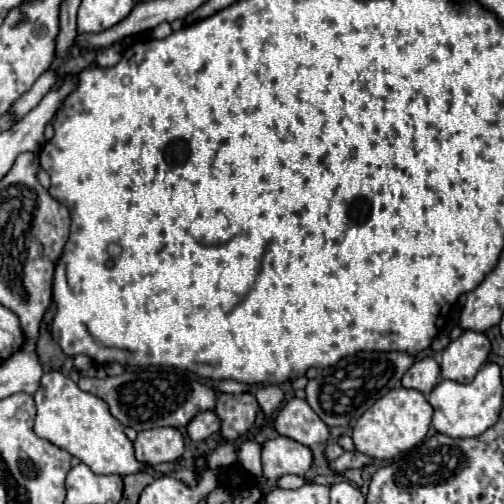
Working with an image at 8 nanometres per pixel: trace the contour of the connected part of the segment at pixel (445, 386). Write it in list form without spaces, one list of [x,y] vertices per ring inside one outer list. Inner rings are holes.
[[[485,363],[475,379],[467,385],[455,381],[441,381],[429,395],[427,401],[433,407],[433,427],[437,433],[459,439],[459,437],[475,437],[483,431],[491,429],[497,423],[499,411],[503,407],[503,385],[501,385],[501,369],[495,363]]]

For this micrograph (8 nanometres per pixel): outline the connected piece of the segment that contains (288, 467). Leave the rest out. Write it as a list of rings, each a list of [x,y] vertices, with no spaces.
[[[277,437],[277,439],[269,439],[261,445],[261,462],[262,475],[267,479],[265,485],[261,489],[262,495],[266,495],[271,487],[275,487],[277,479],[285,473],[295,473],[295,475],[303,475],[305,471],[309,471],[313,461],[311,449],[287,439],[287,437]]]

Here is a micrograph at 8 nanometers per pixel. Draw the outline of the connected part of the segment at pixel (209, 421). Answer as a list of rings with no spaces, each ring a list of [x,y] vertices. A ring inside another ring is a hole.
[[[203,411],[195,415],[195,419],[191,419],[191,423],[187,425],[187,435],[191,437],[191,441],[203,441],[217,431],[219,431],[219,419],[213,411]]]

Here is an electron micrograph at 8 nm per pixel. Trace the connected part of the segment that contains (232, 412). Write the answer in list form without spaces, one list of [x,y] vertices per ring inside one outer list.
[[[221,393],[217,397],[215,413],[221,419],[221,437],[235,443],[247,437],[259,413],[259,403],[253,393]]]

